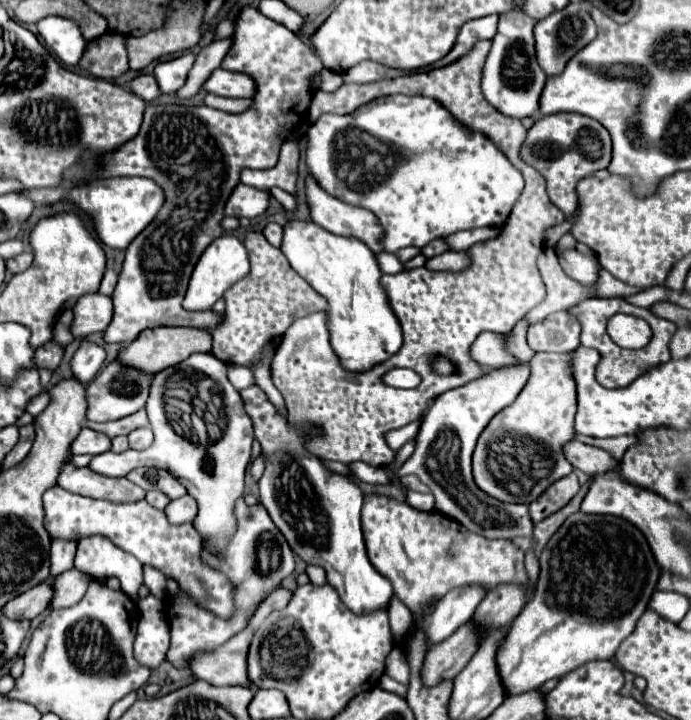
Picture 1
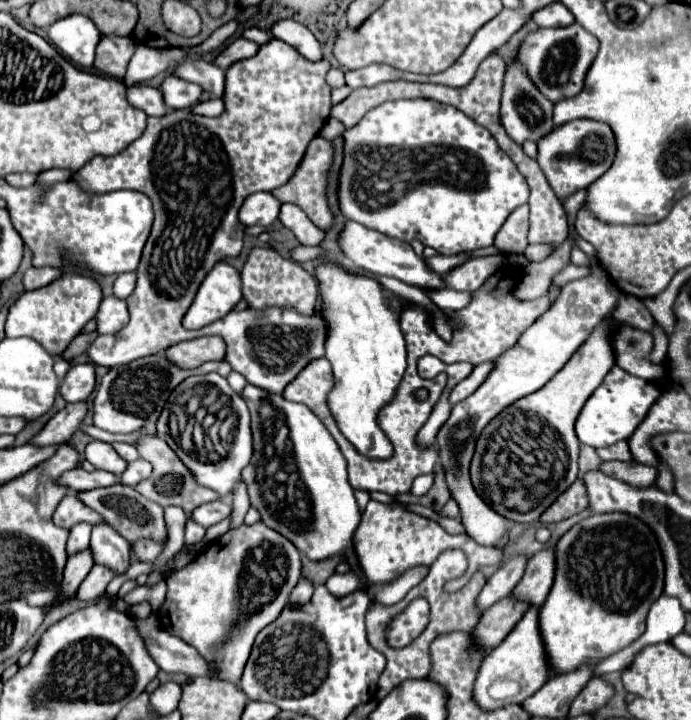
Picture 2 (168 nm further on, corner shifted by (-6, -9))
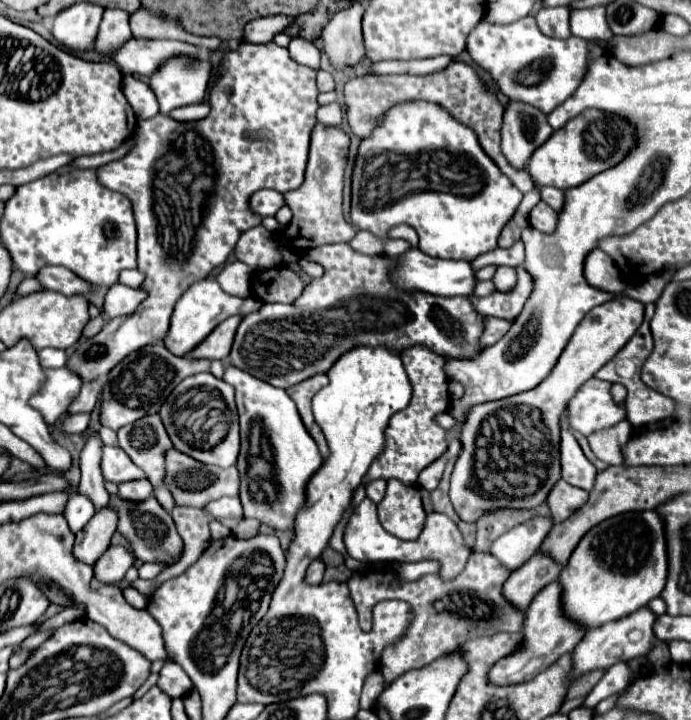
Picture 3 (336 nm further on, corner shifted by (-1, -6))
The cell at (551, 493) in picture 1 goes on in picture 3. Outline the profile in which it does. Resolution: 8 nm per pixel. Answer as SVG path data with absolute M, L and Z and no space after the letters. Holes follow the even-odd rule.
M559 481L555 485L555 489L551 489L549 497L547 497L547 507L551 511L553 521L565 521L565 517L569 517L571 513L575 513L579 507L583 507L589 499L589 493L567 485L567 481Z

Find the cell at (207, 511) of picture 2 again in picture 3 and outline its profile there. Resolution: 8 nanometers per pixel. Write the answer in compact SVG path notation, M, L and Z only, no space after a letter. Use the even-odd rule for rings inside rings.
M223 497L223 499L217 499L217 501L209 501L205 505L205 511L213 519L241 517L243 515L243 507L241 507L239 497Z

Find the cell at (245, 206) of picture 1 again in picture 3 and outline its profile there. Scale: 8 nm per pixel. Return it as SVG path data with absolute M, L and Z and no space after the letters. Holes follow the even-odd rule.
M261 189L253 193L249 199L249 209L259 217L273 217L281 205L285 205L283 195L271 189Z

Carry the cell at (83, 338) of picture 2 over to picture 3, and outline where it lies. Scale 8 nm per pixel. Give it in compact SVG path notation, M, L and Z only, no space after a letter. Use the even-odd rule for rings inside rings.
M103 317L89 319L89 323L85 325L85 329L83 329L83 335L81 335L81 337L93 337L93 335L97 335L97 333L103 329L103 325L105 325Z

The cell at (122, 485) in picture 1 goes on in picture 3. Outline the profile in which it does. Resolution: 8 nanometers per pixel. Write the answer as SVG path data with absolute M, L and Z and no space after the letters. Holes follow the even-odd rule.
M111 495L109 507L117 513L117 531L129 541L129 545L139 561L143 561L143 563L147 563L147 561L175 563L181 557L183 541L175 529L171 515L159 505L159 501L155 497L149 497L145 501L127 501L119 495Z

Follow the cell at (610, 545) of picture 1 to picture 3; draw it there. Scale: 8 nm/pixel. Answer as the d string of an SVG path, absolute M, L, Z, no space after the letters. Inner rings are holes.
M655 511L611 517L589 529L559 575L563 613L585 631L623 619L659 597L667 579L663 523Z

